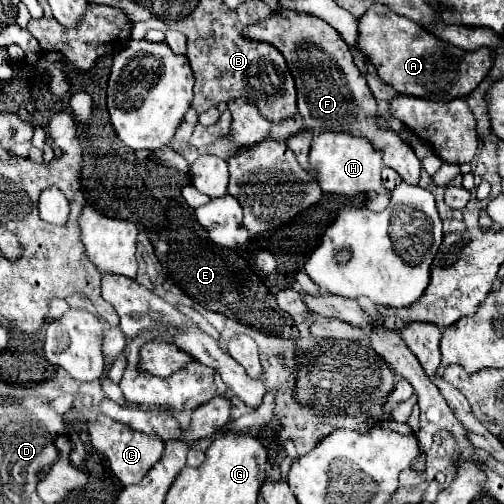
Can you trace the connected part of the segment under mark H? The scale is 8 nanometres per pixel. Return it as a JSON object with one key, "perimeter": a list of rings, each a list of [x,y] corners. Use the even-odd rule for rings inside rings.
{"perimeter":[[[334,132],[318,134],[312,140],[308,162],[310,168],[316,172],[316,182],[324,192],[344,194],[344,196],[356,196],[360,192],[376,192],[391,196],[391,191],[386,190],[380,180],[380,170],[384,168],[382,156],[372,148],[368,140],[346,134],[334,134]]]}

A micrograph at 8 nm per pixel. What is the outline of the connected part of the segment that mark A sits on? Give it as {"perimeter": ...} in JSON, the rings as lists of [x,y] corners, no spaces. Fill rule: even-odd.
{"perimeter":[[[374,4],[366,10],[358,24],[358,46],[368,56],[372,66],[378,70],[378,76],[394,86],[400,94],[432,98],[432,100],[452,100],[468,96],[488,74],[494,60],[492,48],[478,48],[464,52],[460,48],[444,48],[442,40],[430,36],[426,28],[394,14],[384,4]],[[480,66],[480,70],[476,70]],[[472,74],[478,76],[472,76]]]}

